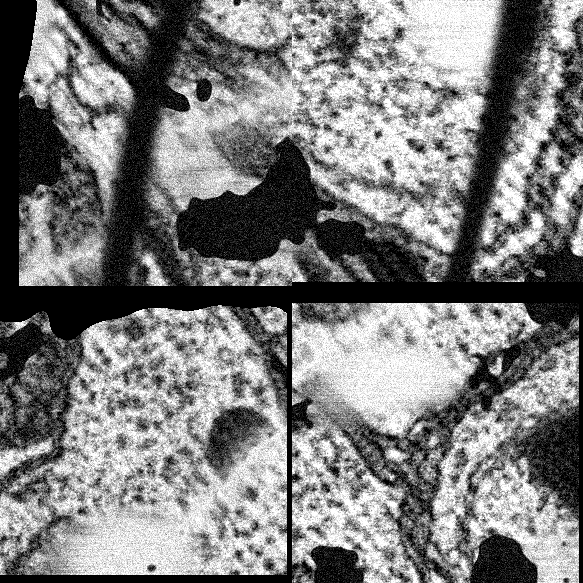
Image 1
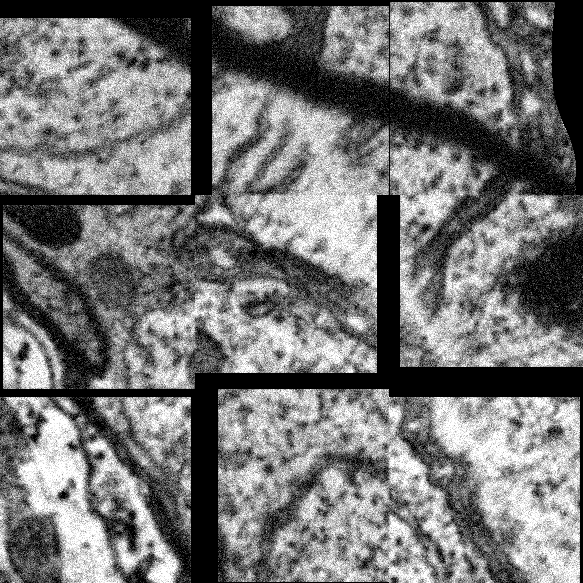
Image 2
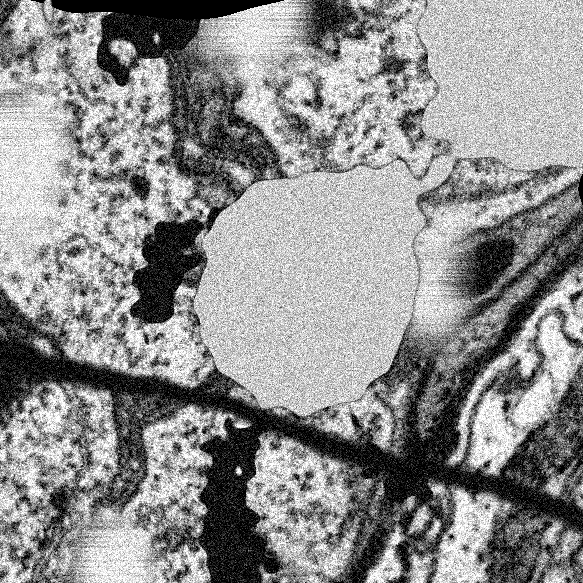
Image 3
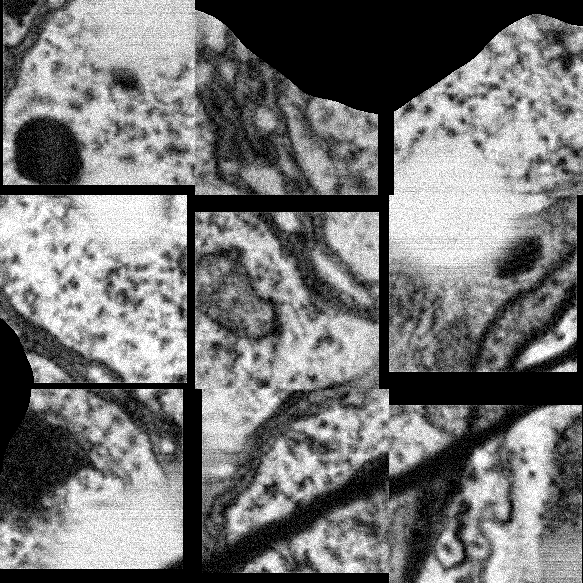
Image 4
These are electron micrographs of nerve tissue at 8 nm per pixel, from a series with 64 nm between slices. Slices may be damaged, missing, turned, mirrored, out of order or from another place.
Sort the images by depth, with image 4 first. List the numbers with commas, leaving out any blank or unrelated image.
4, 1, 3, 2

